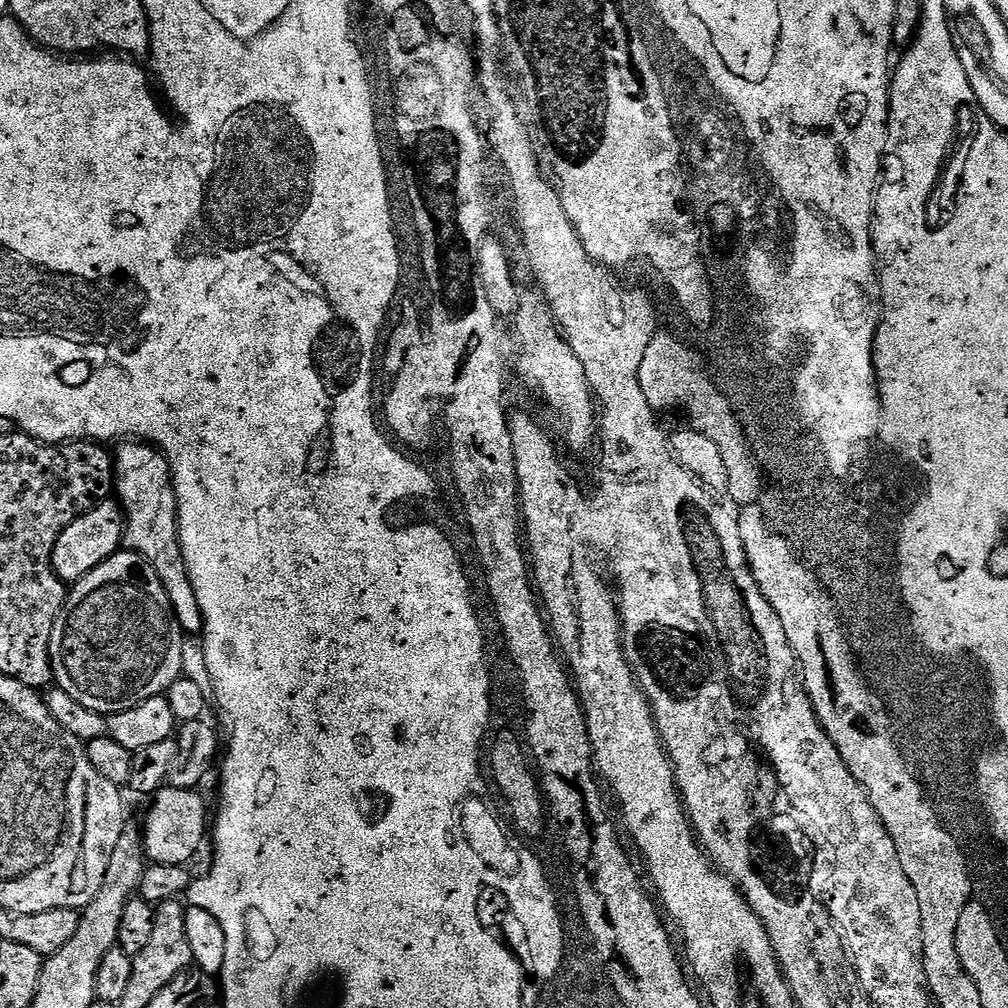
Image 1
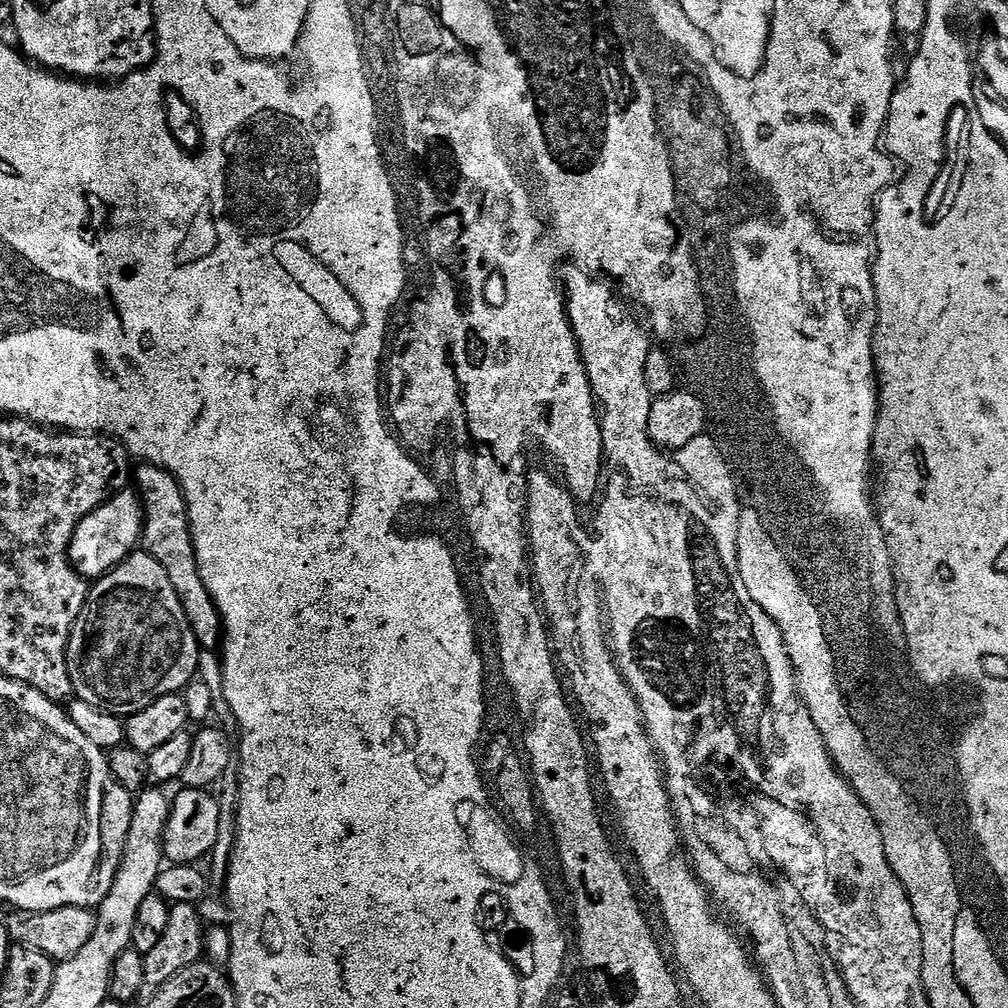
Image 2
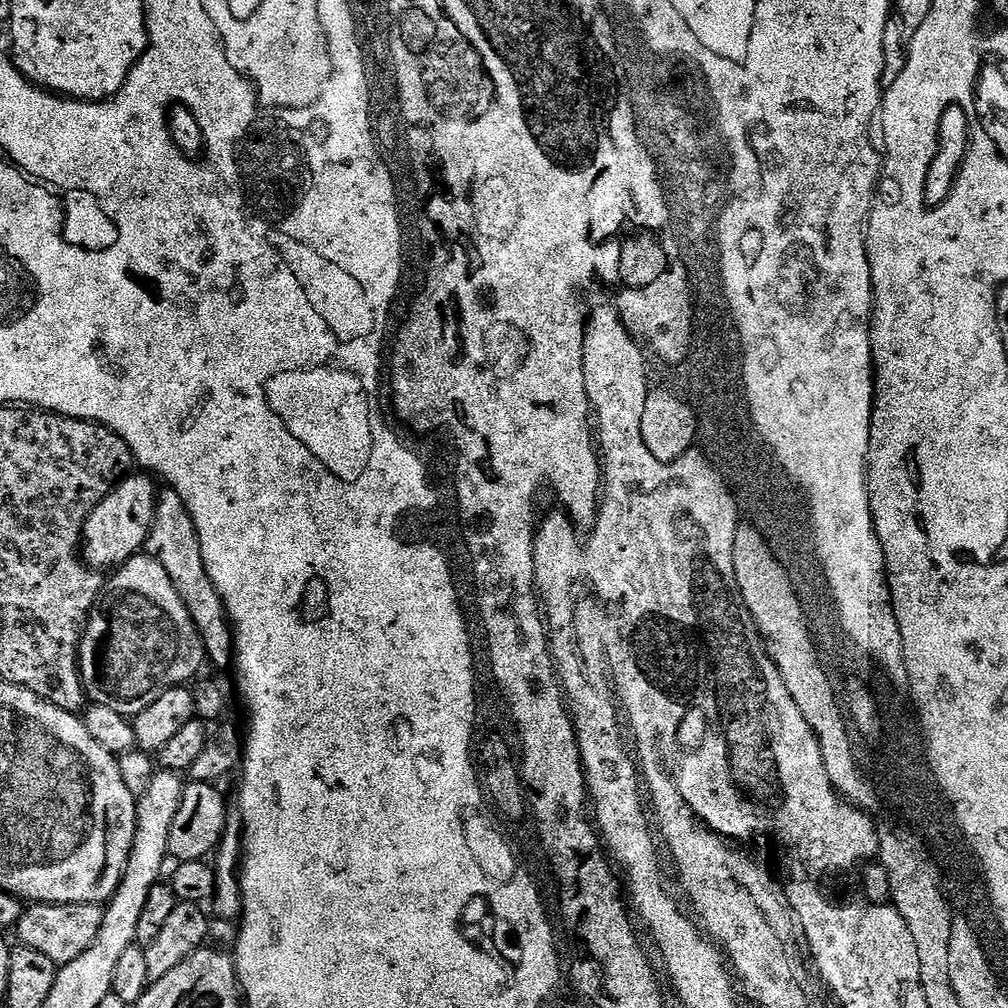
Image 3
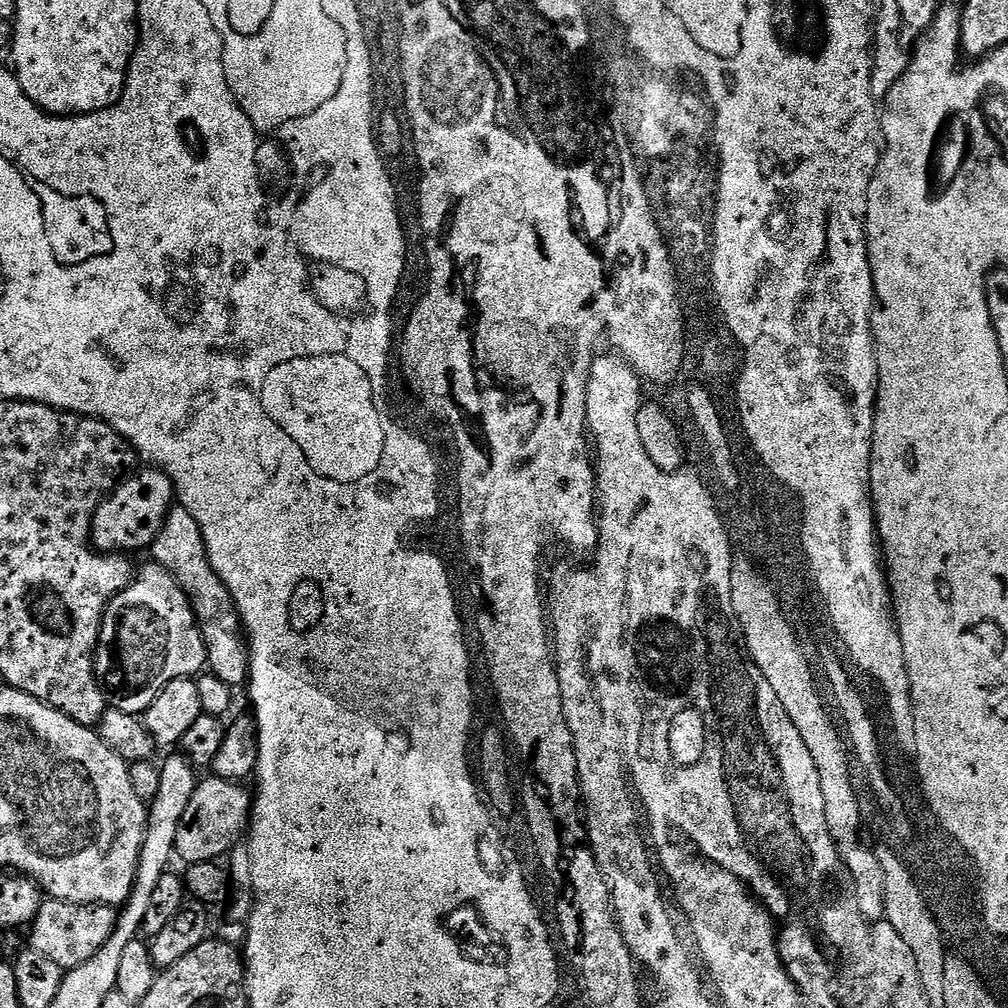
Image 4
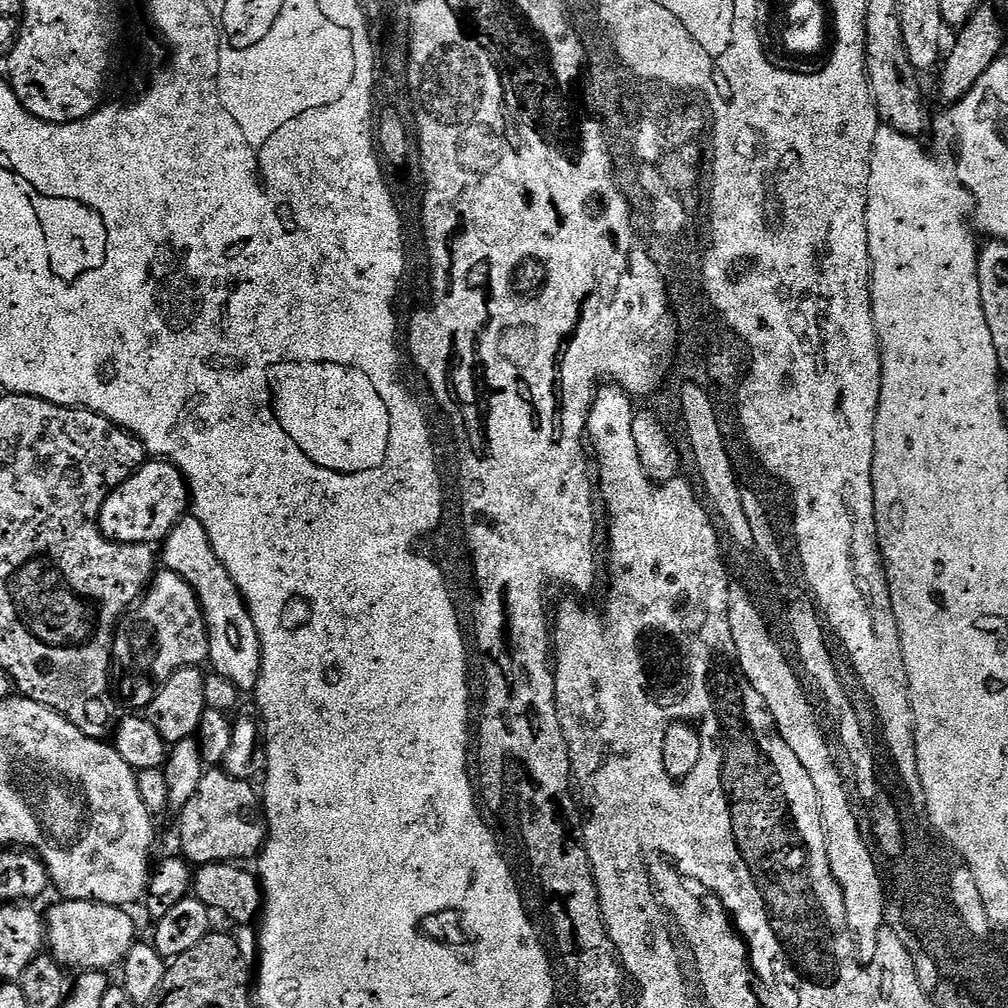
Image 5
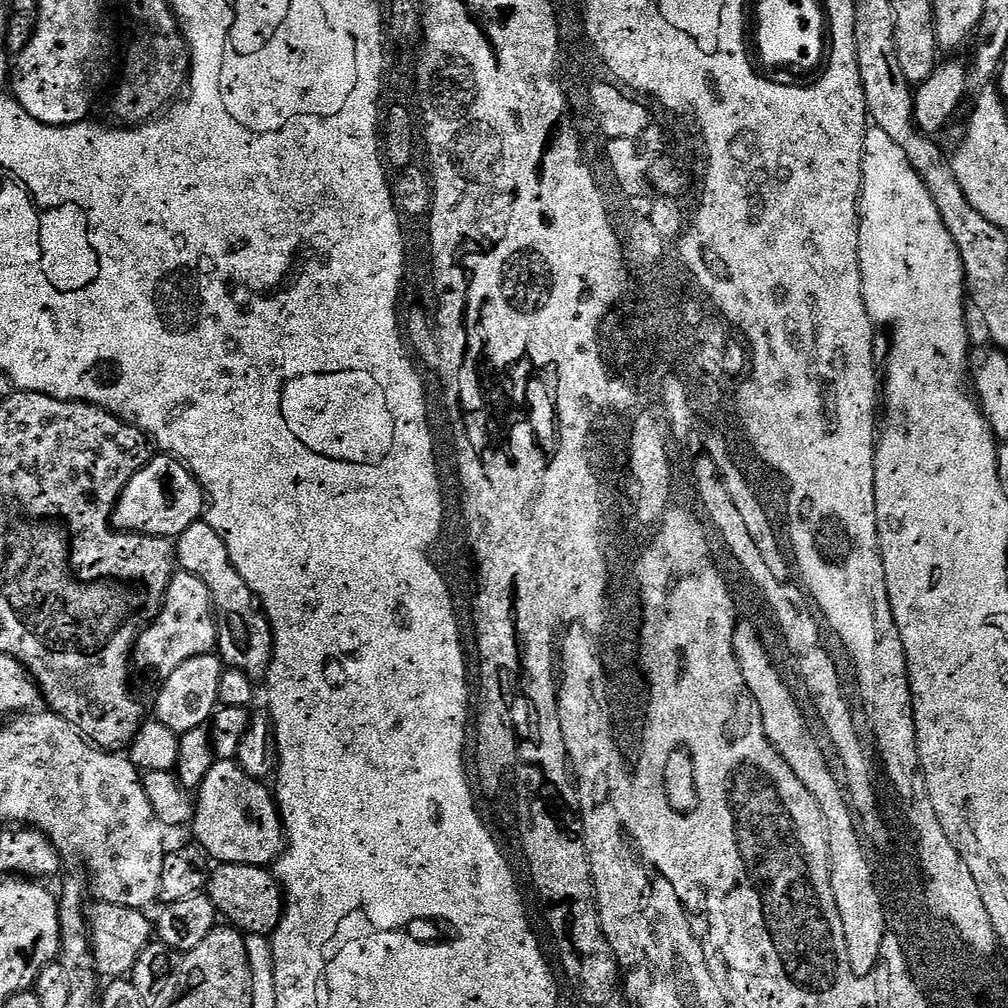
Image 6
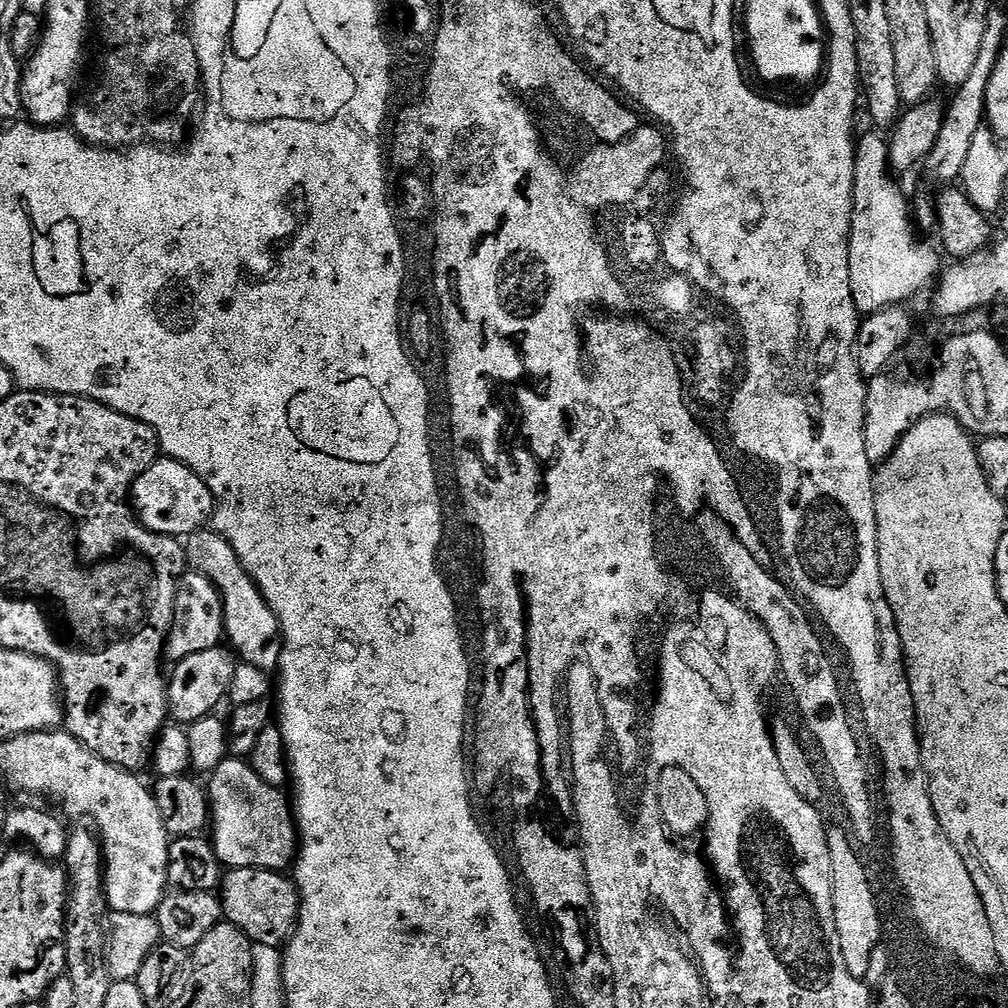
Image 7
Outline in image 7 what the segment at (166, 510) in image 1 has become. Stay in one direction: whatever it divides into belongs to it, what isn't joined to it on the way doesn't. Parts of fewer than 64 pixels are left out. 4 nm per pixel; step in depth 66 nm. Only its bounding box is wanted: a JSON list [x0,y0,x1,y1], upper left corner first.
[186,530,284,674]

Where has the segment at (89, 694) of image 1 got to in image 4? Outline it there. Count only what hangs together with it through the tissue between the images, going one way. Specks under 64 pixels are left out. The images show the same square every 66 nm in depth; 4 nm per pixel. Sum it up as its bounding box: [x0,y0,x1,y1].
[96,562,208,716]

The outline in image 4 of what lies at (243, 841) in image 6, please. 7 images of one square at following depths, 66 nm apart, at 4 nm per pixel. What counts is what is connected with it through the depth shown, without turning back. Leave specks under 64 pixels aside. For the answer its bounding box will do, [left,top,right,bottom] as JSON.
[176,775,253,864]

